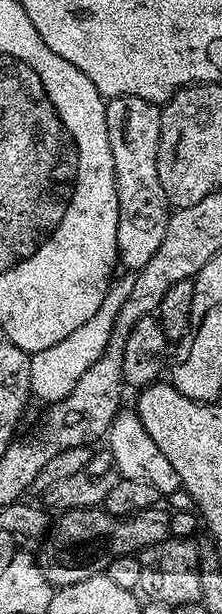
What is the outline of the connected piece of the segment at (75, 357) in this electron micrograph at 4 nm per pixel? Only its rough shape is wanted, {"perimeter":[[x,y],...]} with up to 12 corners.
{"perimeter":[[133,276],[110,280],[99,310],[30,355],[34,397],[71,394],[101,357]]}

